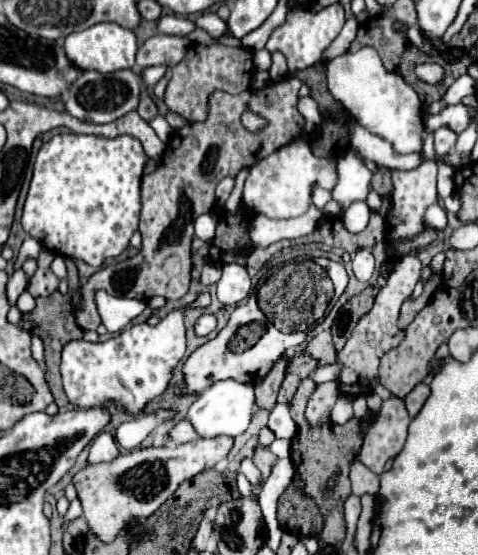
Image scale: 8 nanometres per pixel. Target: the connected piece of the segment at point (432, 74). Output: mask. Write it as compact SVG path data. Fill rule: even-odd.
M419 64L417 78L427 84L439 84L445 78L445 68L441 68L439 64Z

